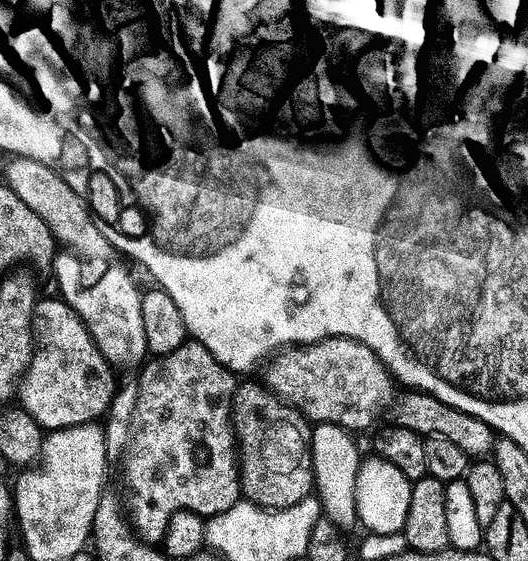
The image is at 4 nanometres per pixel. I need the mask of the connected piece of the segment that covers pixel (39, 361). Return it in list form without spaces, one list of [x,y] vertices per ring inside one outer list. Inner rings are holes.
[[[40,299],[35,311],[35,357],[19,386],[18,399],[23,411],[29,413],[48,433],[102,421],[110,413],[111,403],[117,395],[114,375],[116,373],[95,345],[95,339],[89,334],[85,322],[68,306],[66,300]]]

